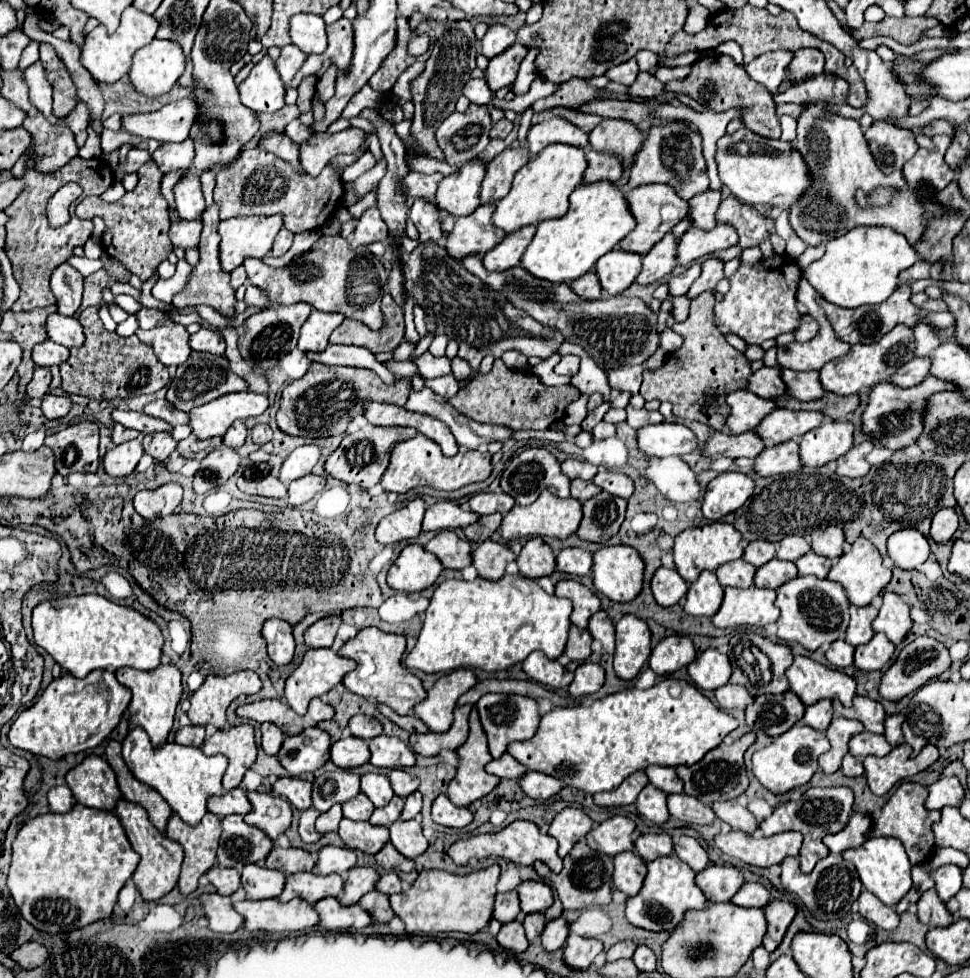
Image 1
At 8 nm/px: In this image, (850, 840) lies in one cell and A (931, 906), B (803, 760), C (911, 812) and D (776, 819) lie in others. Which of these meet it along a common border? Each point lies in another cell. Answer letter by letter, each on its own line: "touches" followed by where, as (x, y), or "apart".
A: apart
B: apart
C: touches (871, 826)
D: touches (834, 833)

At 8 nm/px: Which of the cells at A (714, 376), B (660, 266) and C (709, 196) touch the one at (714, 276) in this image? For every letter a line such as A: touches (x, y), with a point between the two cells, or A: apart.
A: touches (701, 292)
B: apart
C: apart

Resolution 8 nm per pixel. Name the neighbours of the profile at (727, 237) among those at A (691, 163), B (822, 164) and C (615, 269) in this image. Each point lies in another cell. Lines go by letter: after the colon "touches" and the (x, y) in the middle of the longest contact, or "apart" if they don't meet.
A: apart
B: apart
C: apart

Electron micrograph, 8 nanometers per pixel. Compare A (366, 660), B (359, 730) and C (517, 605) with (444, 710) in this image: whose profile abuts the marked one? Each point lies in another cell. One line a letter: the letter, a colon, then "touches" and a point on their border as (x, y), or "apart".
A: touches (419, 702)
B: apart
C: touches (459, 668)

